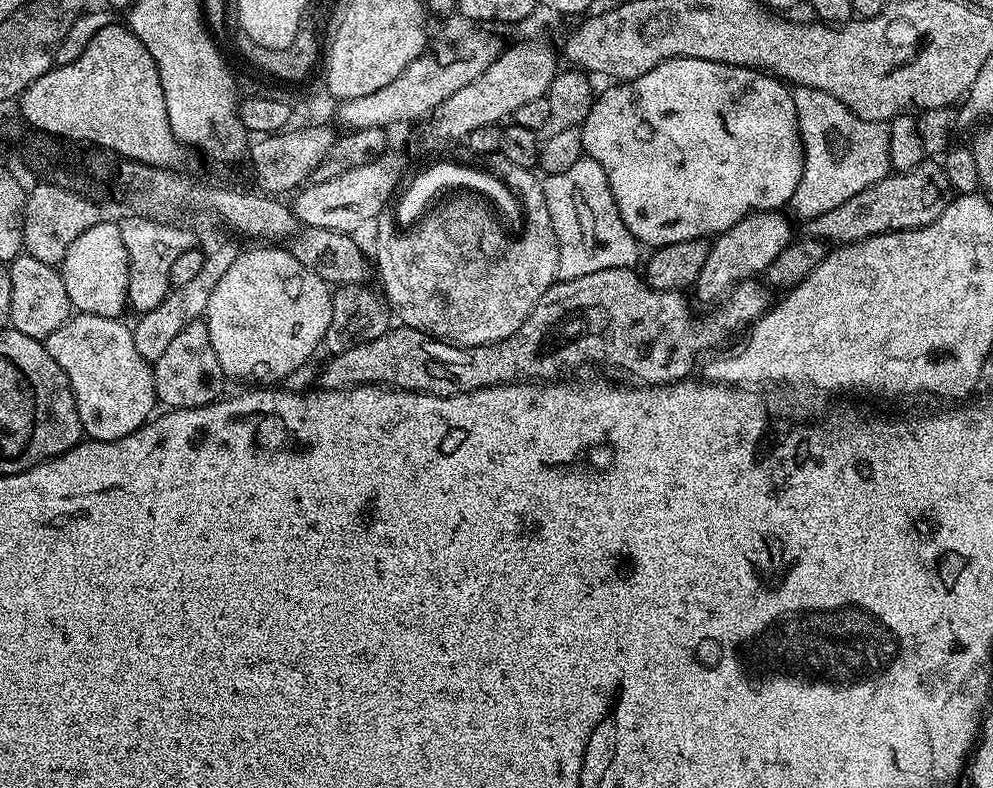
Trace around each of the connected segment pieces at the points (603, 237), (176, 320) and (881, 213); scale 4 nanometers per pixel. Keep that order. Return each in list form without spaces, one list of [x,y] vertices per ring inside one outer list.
[[[587,158],[579,160],[574,162],[574,166],[570,166],[570,170],[562,170],[553,176],[545,175],[542,183],[546,194],[546,206],[550,210],[550,222],[558,238],[557,280],[582,278],[582,274],[595,274],[598,270],[635,269],[641,263],[642,245],[634,238],[634,234],[630,234],[630,230],[626,230],[626,222],[622,222],[622,214],[618,214],[610,182],[606,182],[606,170],[602,170],[598,162]]]
[[[218,245],[212,253],[209,251],[205,255],[199,273],[191,282],[185,282],[182,286],[172,288],[166,294],[166,298],[162,298],[162,302],[158,302],[158,306],[154,306],[154,310],[139,313],[135,317],[136,324],[131,325],[134,350],[142,359],[154,362],[158,358],[162,358],[162,354],[166,354],[166,349],[170,347],[170,342],[174,342],[174,337],[182,334],[182,330],[186,330],[186,326],[197,323],[207,313],[210,306],[210,294],[214,294],[214,286],[218,286],[218,278],[222,278],[222,274],[226,274],[226,270],[230,270],[230,266],[234,266],[241,251],[241,245]]]
[[[925,160],[912,171],[889,174],[886,179],[850,198],[850,201],[842,202],[842,206],[834,206],[834,210],[826,210],[826,214],[807,221],[807,235],[839,246],[882,233],[918,229],[937,221],[951,199],[949,179],[943,167],[937,161]]]

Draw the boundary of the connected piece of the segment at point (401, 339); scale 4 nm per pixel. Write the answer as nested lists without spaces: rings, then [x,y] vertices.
[[[392,326],[388,332],[373,341],[333,355],[329,364],[320,372],[319,387],[349,389],[359,388],[361,384],[375,384],[406,392],[439,393],[440,364],[436,360],[428,364],[428,348],[424,343],[426,337],[418,329]]]

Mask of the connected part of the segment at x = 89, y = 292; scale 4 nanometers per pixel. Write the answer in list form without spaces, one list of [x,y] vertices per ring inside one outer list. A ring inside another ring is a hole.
[[[108,218],[101,219],[98,226],[90,226],[66,250],[64,261],[58,266],[60,278],[66,286],[66,295],[71,307],[85,316],[101,316],[111,320],[123,317],[128,308],[128,283],[130,262],[126,245],[122,242],[119,223],[111,224]]]

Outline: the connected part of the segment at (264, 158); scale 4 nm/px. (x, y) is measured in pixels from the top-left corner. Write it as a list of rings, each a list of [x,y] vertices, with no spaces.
[[[316,124],[313,128],[292,126],[287,130],[281,130],[257,139],[260,141],[257,144],[255,141],[250,148],[252,172],[256,175],[255,187],[265,194],[284,194],[280,192],[288,191],[291,193],[293,189],[303,185],[311,177],[312,171],[320,165],[322,158],[326,158],[330,146],[336,141],[336,137],[337,133],[331,132],[326,125]]]

